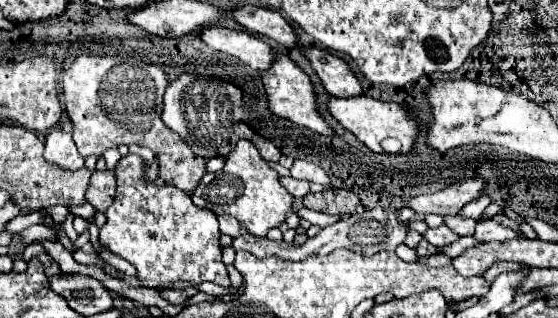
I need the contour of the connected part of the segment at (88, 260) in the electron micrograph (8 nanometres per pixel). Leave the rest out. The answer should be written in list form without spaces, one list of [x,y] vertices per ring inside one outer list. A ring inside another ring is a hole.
[[[85,244],[83,248],[79,248],[77,252],[73,252],[73,258],[79,262],[79,264],[95,264],[95,266],[105,266],[105,262],[101,260],[101,256],[97,256],[95,254],[95,248],[93,246],[89,246],[89,244]]]

